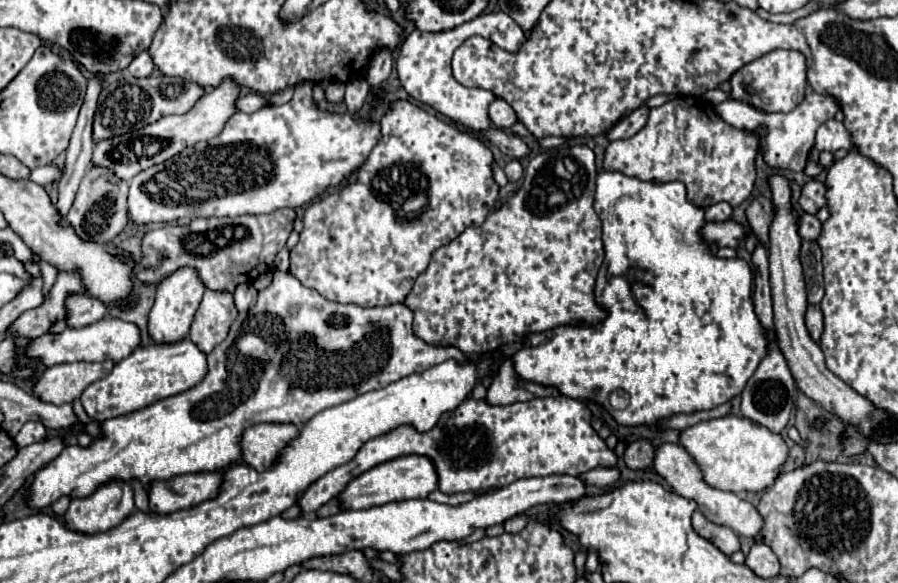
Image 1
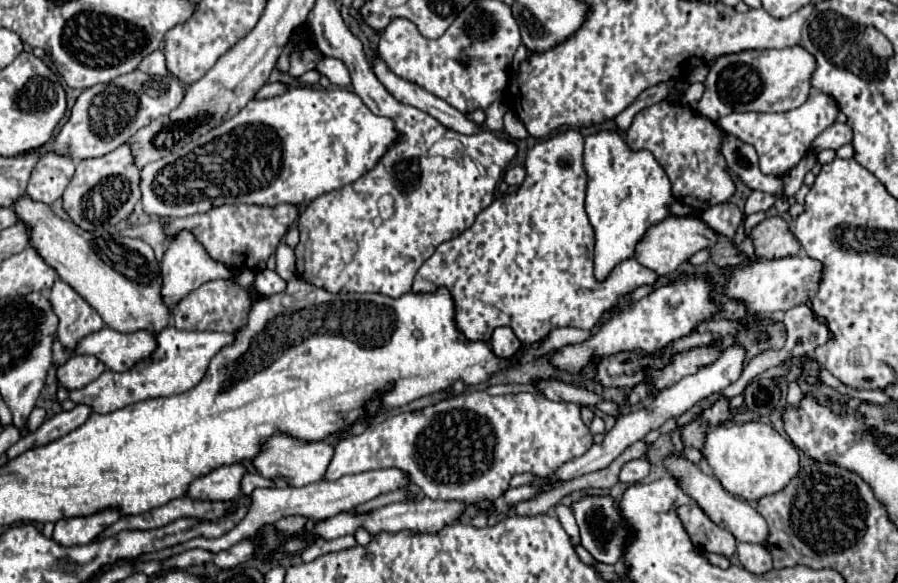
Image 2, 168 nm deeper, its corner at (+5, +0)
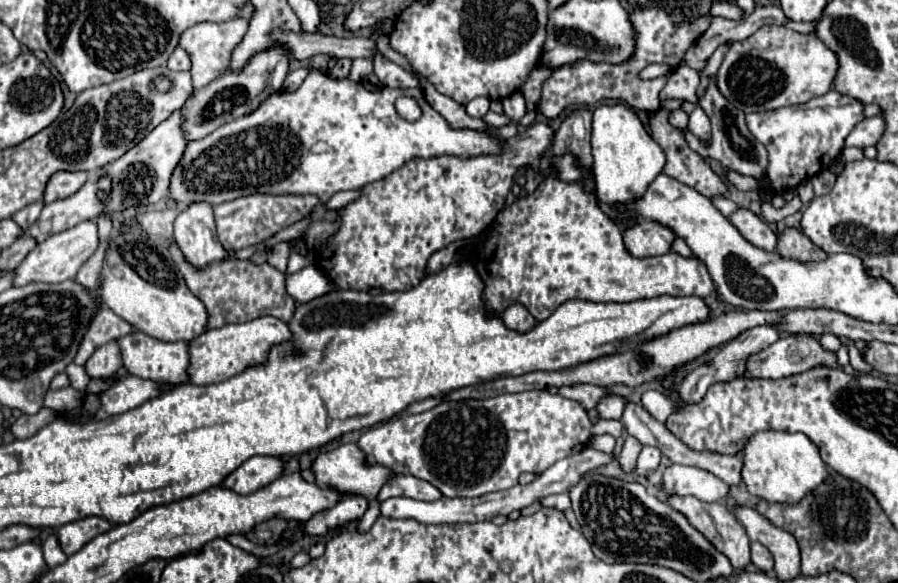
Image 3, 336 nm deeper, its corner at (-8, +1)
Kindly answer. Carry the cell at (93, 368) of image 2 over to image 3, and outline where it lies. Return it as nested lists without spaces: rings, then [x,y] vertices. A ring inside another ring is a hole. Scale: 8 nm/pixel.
[[[108,341],[100,349],[96,349],[96,353],[88,359],[84,367],[92,379],[112,377],[122,367],[122,355],[120,355],[118,341]]]

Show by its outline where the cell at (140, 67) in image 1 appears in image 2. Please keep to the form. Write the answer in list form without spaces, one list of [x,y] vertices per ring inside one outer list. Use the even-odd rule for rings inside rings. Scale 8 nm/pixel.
[[[155,50],[153,54],[145,56],[137,68],[139,68],[141,72],[145,72],[145,74],[151,74],[151,76],[155,76],[155,74],[165,76],[165,74],[167,74],[165,58],[163,58],[163,52],[161,52],[161,50]]]

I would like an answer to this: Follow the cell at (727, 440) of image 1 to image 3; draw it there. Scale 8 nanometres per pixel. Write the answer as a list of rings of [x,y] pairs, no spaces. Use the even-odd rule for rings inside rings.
[[[760,431],[744,447],[744,469],[742,477],[748,491],[768,503],[790,503],[796,505],[808,493],[812,493],[826,477],[826,465],[818,453],[818,447],[804,433],[786,431]]]

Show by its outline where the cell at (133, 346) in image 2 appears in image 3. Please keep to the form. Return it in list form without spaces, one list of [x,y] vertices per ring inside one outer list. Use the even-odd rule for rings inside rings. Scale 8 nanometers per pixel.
[[[134,331],[132,335],[118,339],[118,343],[122,349],[124,367],[128,369],[130,375],[136,375],[142,379],[152,379],[152,381],[162,381],[162,383],[172,383],[172,385],[180,385],[190,379],[186,373],[186,369],[190,365],[190,355],[188,355],[188,345],[184,341],[166,343],[166,341],[146,335],[142,331]]]

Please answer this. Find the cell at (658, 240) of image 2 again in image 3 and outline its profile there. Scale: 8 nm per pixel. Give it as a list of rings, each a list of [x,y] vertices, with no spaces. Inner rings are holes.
[[[638,219],[636,225],[622,231],[626,251],[634,257],[664,255],[670,251],[674,237],[676,235],[664,225],[658,225],[656,221],[646,221],[646,219]]]

